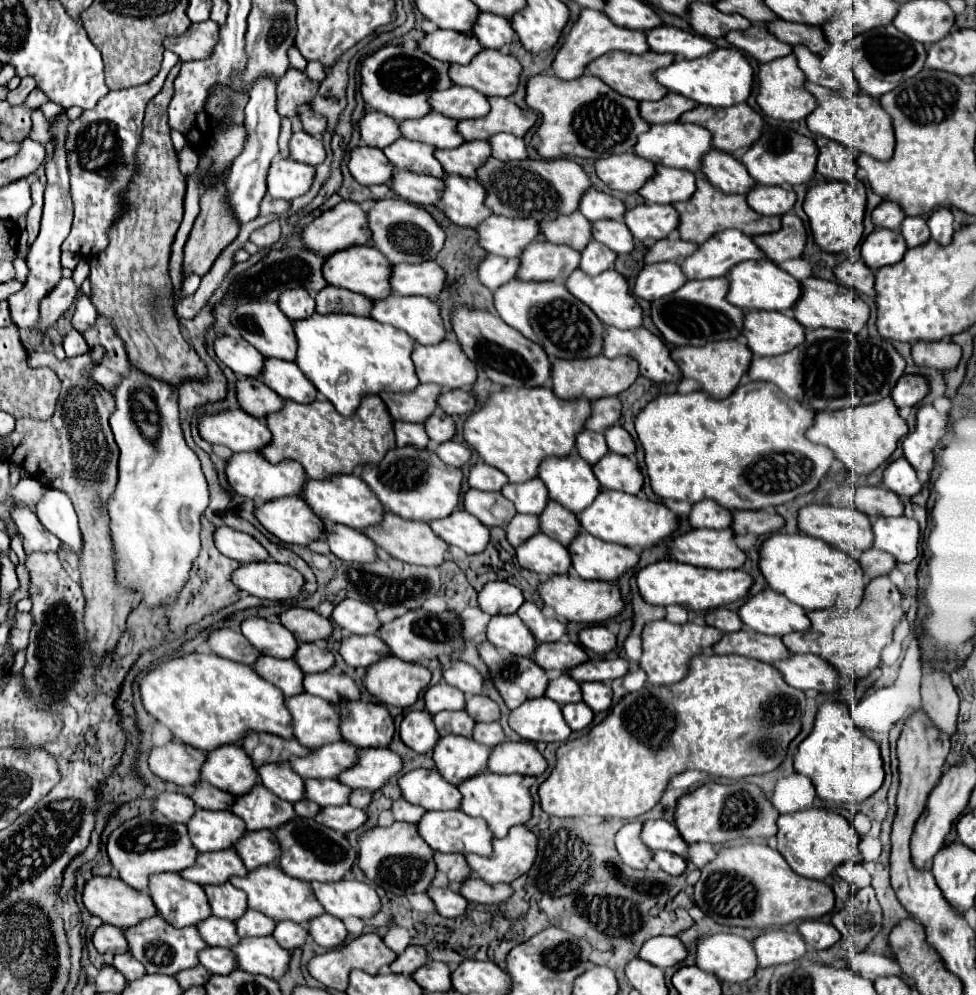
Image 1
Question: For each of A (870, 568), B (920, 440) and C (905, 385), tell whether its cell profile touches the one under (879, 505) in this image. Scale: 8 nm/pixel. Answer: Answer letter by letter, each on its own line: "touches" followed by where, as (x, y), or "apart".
A: apart
B: apart
C: apart

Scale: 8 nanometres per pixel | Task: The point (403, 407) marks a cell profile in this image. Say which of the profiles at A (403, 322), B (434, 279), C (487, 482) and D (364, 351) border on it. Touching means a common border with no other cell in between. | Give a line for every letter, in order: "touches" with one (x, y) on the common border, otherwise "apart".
A: apart
B: apart
C: apart
D: touches (399, 391)

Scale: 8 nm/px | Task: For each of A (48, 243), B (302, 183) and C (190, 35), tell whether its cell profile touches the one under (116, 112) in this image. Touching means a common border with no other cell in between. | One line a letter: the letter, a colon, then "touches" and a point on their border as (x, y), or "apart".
A: touches (69, 186)
B: apart
C: touches (174, 53)

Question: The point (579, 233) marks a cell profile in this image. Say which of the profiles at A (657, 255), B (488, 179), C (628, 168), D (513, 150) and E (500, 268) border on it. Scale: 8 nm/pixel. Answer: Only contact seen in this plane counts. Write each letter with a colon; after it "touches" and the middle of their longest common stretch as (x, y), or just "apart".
A: apart
B: touches (558, 215)
C: apart
D: apart
E: apart

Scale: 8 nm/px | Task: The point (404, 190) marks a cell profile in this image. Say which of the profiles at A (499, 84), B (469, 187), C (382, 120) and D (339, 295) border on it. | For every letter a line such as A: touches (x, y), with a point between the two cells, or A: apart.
A: apart
B: touches (442, 191)
C: apart
D: apart

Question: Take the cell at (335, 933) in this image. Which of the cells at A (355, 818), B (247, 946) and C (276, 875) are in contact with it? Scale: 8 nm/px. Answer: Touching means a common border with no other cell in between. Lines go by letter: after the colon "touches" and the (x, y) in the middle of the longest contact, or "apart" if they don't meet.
A: apart
B: apart
C: touches (313, 917)

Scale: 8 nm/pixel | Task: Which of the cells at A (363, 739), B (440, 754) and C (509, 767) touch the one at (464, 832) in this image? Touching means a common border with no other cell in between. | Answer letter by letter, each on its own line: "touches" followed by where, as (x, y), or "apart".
A: apart
B: apart
C: apart

